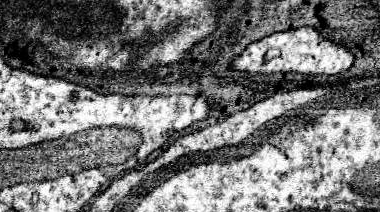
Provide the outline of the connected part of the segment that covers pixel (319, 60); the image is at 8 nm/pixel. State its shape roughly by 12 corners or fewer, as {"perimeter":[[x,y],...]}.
{"perimeter":[[314,28],[246,46],[232,70],[340,74],[352,52]]}

